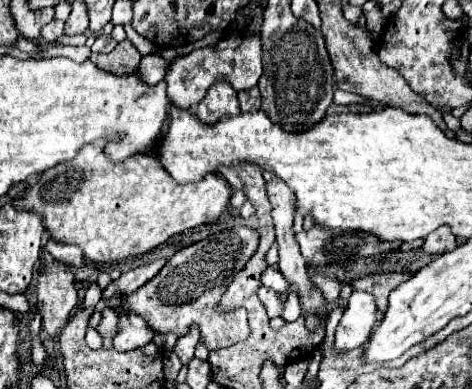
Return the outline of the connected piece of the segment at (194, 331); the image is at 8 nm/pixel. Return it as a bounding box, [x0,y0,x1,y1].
[173,325,199,365]

